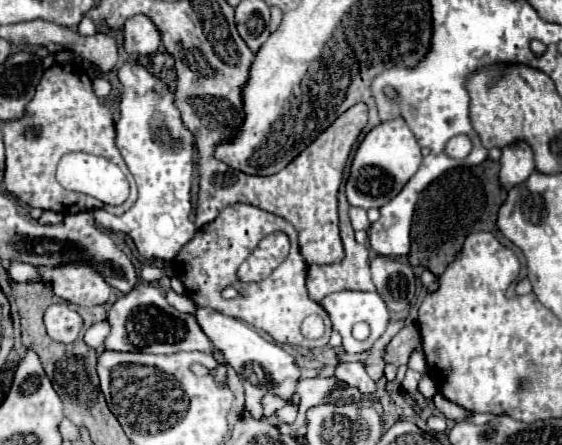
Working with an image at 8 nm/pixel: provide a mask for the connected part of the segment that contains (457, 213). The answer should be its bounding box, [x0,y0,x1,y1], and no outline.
[410,160,506,276]

